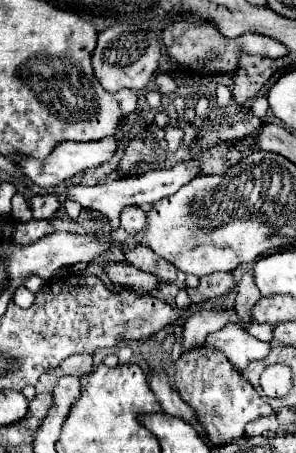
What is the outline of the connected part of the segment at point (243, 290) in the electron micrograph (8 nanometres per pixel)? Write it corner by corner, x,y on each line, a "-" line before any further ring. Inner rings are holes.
243,275
243,279
239,281
239,287
237,287
237,299
235,299
235,313
239,317
241,323
253,323
253,317
251,317
251,309
255,307
255,303
259,301
259,291
253,283
253,275

